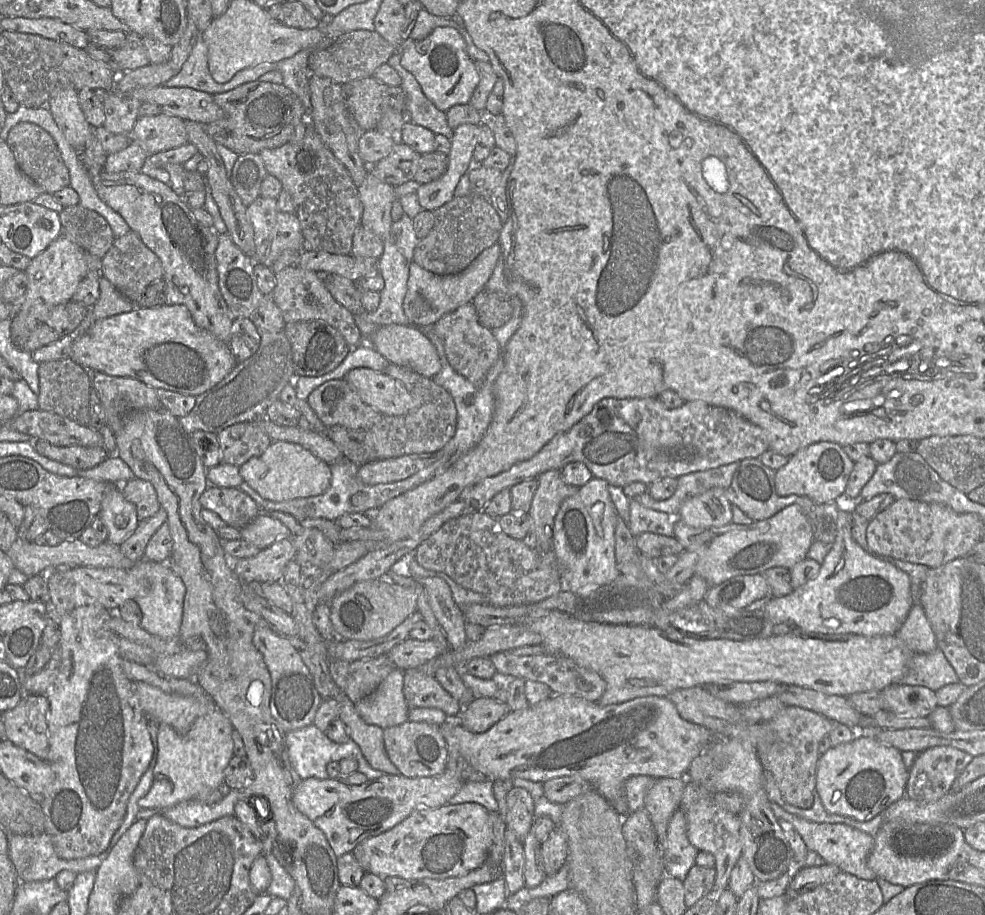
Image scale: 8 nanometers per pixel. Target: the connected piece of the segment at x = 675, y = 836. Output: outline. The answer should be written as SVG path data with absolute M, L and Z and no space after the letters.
M678 809L669 821L667 837L662 844L664 873L684 881L690 868L695 864L699 850L687 837L687 821Z

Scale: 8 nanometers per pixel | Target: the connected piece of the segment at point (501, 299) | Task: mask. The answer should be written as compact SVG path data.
M487 289L479 292L473 299L481 325L493 329L507 323L512 314L512 297Z

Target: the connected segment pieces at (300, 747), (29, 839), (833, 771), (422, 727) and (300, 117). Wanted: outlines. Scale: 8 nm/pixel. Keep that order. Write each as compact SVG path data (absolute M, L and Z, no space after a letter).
M315 725L292 730L286 733L289 760L302 780L307 778L328 779L327 765L330 762L339 762L345 758L353 758L358 762L358 771L365 774L368 780L377 779L386 773L376 770L366 761L359 745L352 739L345 743L336 743L330 740L325 732L319 730Z
M46 832L26 835L8 834L7 842L8 856L16 870L20 882L50 880L65 869L74 873L96 871L112 850L112 848L108 848L106 852L104 851L96 856L66 860L57 855L51 837Z
M856 733L855 738L847 743L832 746L818 759L815 790L819 794L825 810L854 818L860 822L869 821L895 801L905 795L909 770L902 759L902 751L881 743L869 733Z
M408 720L384 729L384 745L389 759L405 777L432 777L447 769L449 749L440 726Z
M262 81L245 83L225 93L213 95L214 102L224 111L224 117L205 126L207 134L238 155L259 154L263 149L274 149L290 142L294 128L306 120L306 110L301 100L283 84Z

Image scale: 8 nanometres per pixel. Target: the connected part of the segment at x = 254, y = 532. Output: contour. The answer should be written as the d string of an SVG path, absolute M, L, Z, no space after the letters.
M259 513L252 522L241 529L240 539L263 550L285 536L290 536L290 531L280 520Z

